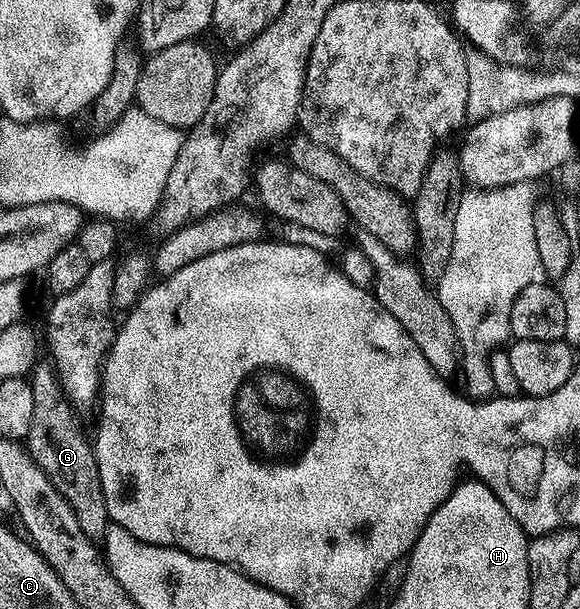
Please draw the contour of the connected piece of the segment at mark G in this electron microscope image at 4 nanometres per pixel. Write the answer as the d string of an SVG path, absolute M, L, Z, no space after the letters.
M52 364L34 365L31 376L28 378L31 395L35 395L35 411L31 418L31 431L23 439L23 444L29 454L35 459L47 479L71 503L79 525L87 535L96 538L104 534L109 521L107 503L103 499L103 487L99 477L99 467L93 454L93 442L90 434L85 434L81 421L77 418L78 406L65 393L64 386Z

